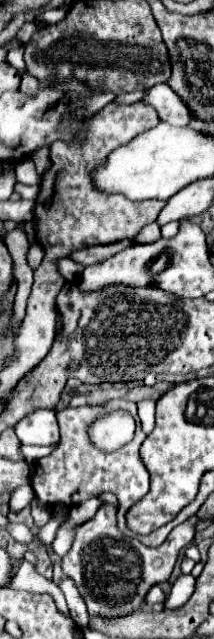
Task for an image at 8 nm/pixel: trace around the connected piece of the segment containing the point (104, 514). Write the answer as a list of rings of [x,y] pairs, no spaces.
[[[104,503],[90,521],[76,529],[72,549],[62,559],[62,569],[70,579],[74,579],[88,605],[88,613],[100,613],[104,617],[132,613],[140,607],[152,585],[170,579],[180,549],[194,539],[194,525],[196,517],[174,527],[160,547],[146,547],[118,531],[116,509],[112,503]]]

